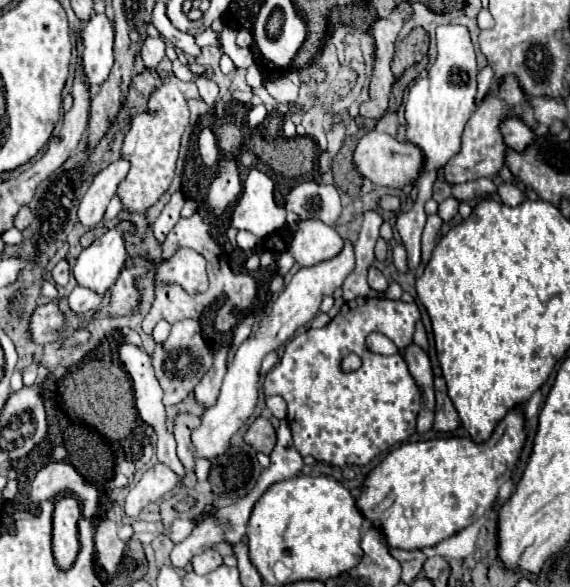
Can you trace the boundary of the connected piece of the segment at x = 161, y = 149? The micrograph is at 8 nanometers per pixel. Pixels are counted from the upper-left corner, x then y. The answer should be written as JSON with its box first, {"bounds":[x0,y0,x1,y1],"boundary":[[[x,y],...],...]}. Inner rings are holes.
{"bounds":[118,76,198,212],"boundary":[[[176,76],[166,80],[148,100],[148,114],[140,114],[132,118],[132,126],[128,130],[128,136],[124,140],[122,156],[130,160],[132,168],[124,182],[118,186],[118,196],[122,200],[122,206],[130,212],[144,212],[148,210],[164,190],[168,190],[172,176],[174,176],[174,164],[178,156],[178,140],[184,134],[184,128],[188,126],[188,98],[198,98],[198,90],[192,82],[180,82]]]}

